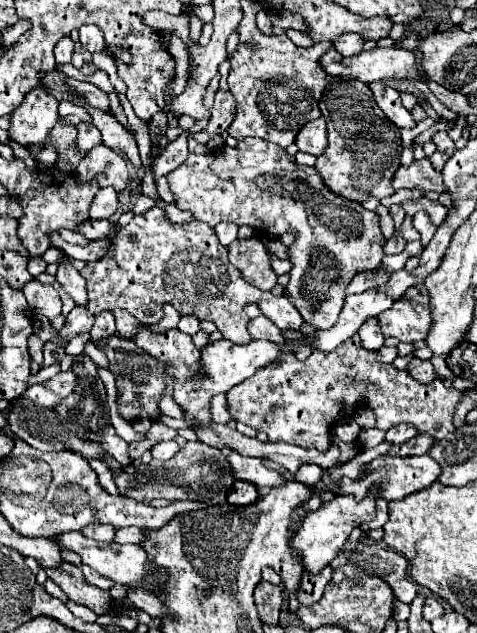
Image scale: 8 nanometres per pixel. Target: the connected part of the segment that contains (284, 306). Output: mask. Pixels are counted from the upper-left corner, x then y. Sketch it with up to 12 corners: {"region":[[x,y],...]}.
{"region":[[264,292],[262,314],[280,330],[298,330],[302,316],[286,300]]}

